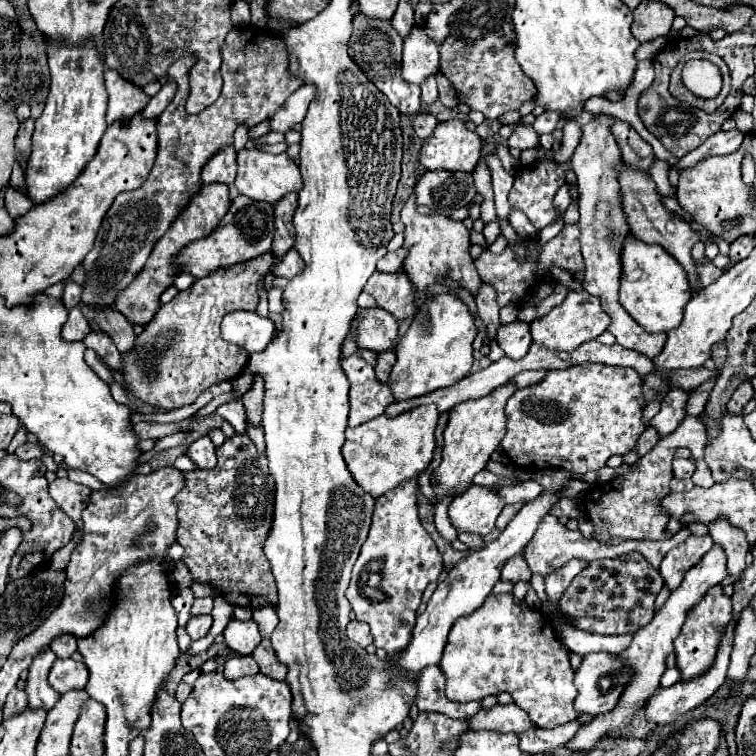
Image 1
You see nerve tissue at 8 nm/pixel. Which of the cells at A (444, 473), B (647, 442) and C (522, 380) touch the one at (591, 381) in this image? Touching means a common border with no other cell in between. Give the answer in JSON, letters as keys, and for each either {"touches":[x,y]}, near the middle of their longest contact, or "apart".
{"A":{"touches":[505,415]},"B":{"touches":[639,436]},"C":{"touches":[533,384]}}

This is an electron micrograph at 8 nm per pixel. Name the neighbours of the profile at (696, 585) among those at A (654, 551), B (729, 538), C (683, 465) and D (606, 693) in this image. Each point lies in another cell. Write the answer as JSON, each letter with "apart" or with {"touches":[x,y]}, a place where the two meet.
{"A":"apart","B":{"touches":[725,556]},"C":"apart","D":{"touches":[621,690]}}

